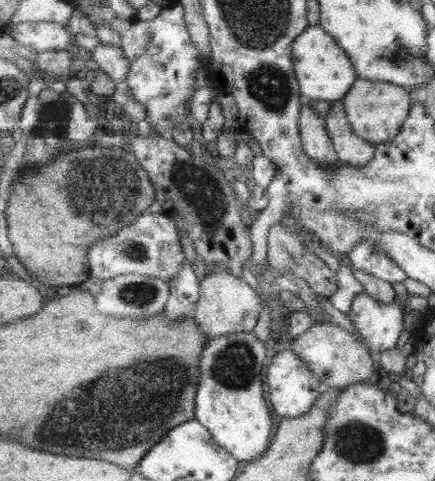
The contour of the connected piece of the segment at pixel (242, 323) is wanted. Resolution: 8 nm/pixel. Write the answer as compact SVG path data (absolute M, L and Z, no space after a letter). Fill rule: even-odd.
M225 265L219 267L215 273L206 272L204 279L200 281L201 298L193 315L196 323L211 339L233 333L252 332L263 312L264 300L253 286L235 276Z

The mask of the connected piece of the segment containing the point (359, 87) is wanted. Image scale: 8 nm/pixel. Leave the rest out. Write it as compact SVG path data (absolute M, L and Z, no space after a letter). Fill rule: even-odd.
M359 76L342 101L348 112L349 123L356 134L378 145L387 143L400 134L405 120L412 112L412 97L409 93L409 90L397 86L397 83L372 81Z

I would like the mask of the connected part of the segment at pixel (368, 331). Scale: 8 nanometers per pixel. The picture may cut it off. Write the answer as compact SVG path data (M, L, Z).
M363 292L355 297L348 318L357 330L357 336L360 334L364 345L376 357L376 353L382 350L395 348L406 334L403 330L404 313L399 303L380 303Z

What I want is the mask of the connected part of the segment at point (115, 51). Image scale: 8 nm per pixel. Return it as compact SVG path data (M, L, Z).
M99 43L92 51L93 59L113 83L126 80L131 68L131 61L126 57L122 47L109 43Z

